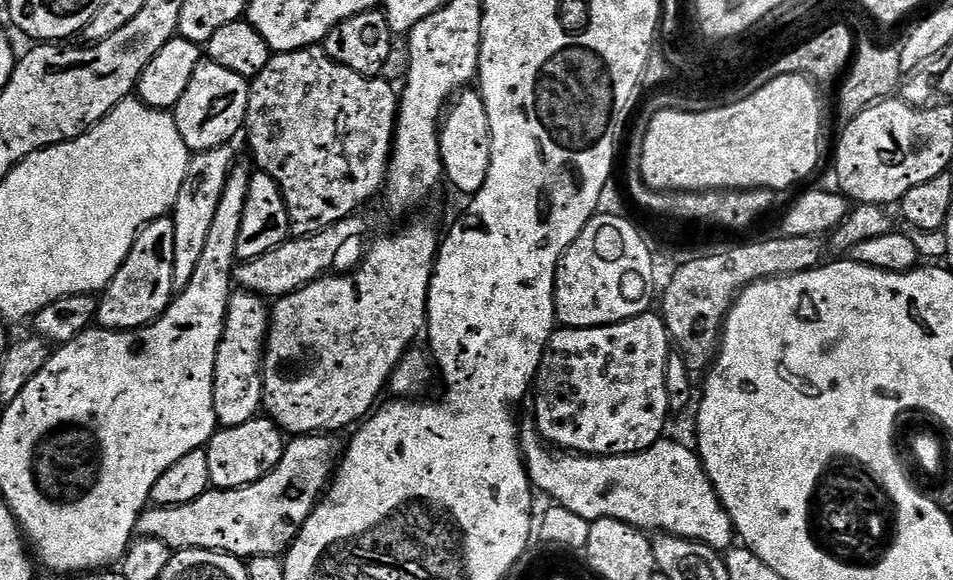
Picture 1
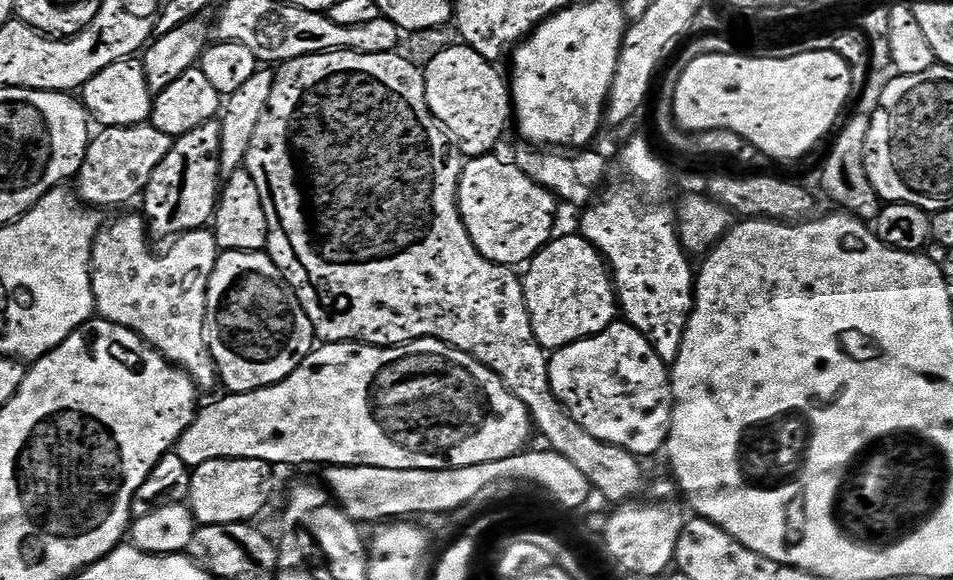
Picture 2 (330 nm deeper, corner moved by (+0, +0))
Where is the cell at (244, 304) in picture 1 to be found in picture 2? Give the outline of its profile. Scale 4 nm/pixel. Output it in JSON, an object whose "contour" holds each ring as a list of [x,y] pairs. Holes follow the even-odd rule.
{"contour":[[[224,250],[217,255],[214,274],[210,278],[208,287],[208,311],[215,314],[216,324],[220,332],[229,340],[229,344],[218,352],[218,368],[228,376],[241,376],[245,385],[256,386],[261,382],[274,384],[278,380],[285,380],[299,364],[312,352],[314,341],[318,336],[314,327],[314,320],[304,313],[298,297],[292,293],[290,285],[284,281],[280,268],[268,257],[267,251],[262,252],[234,252]]]}

